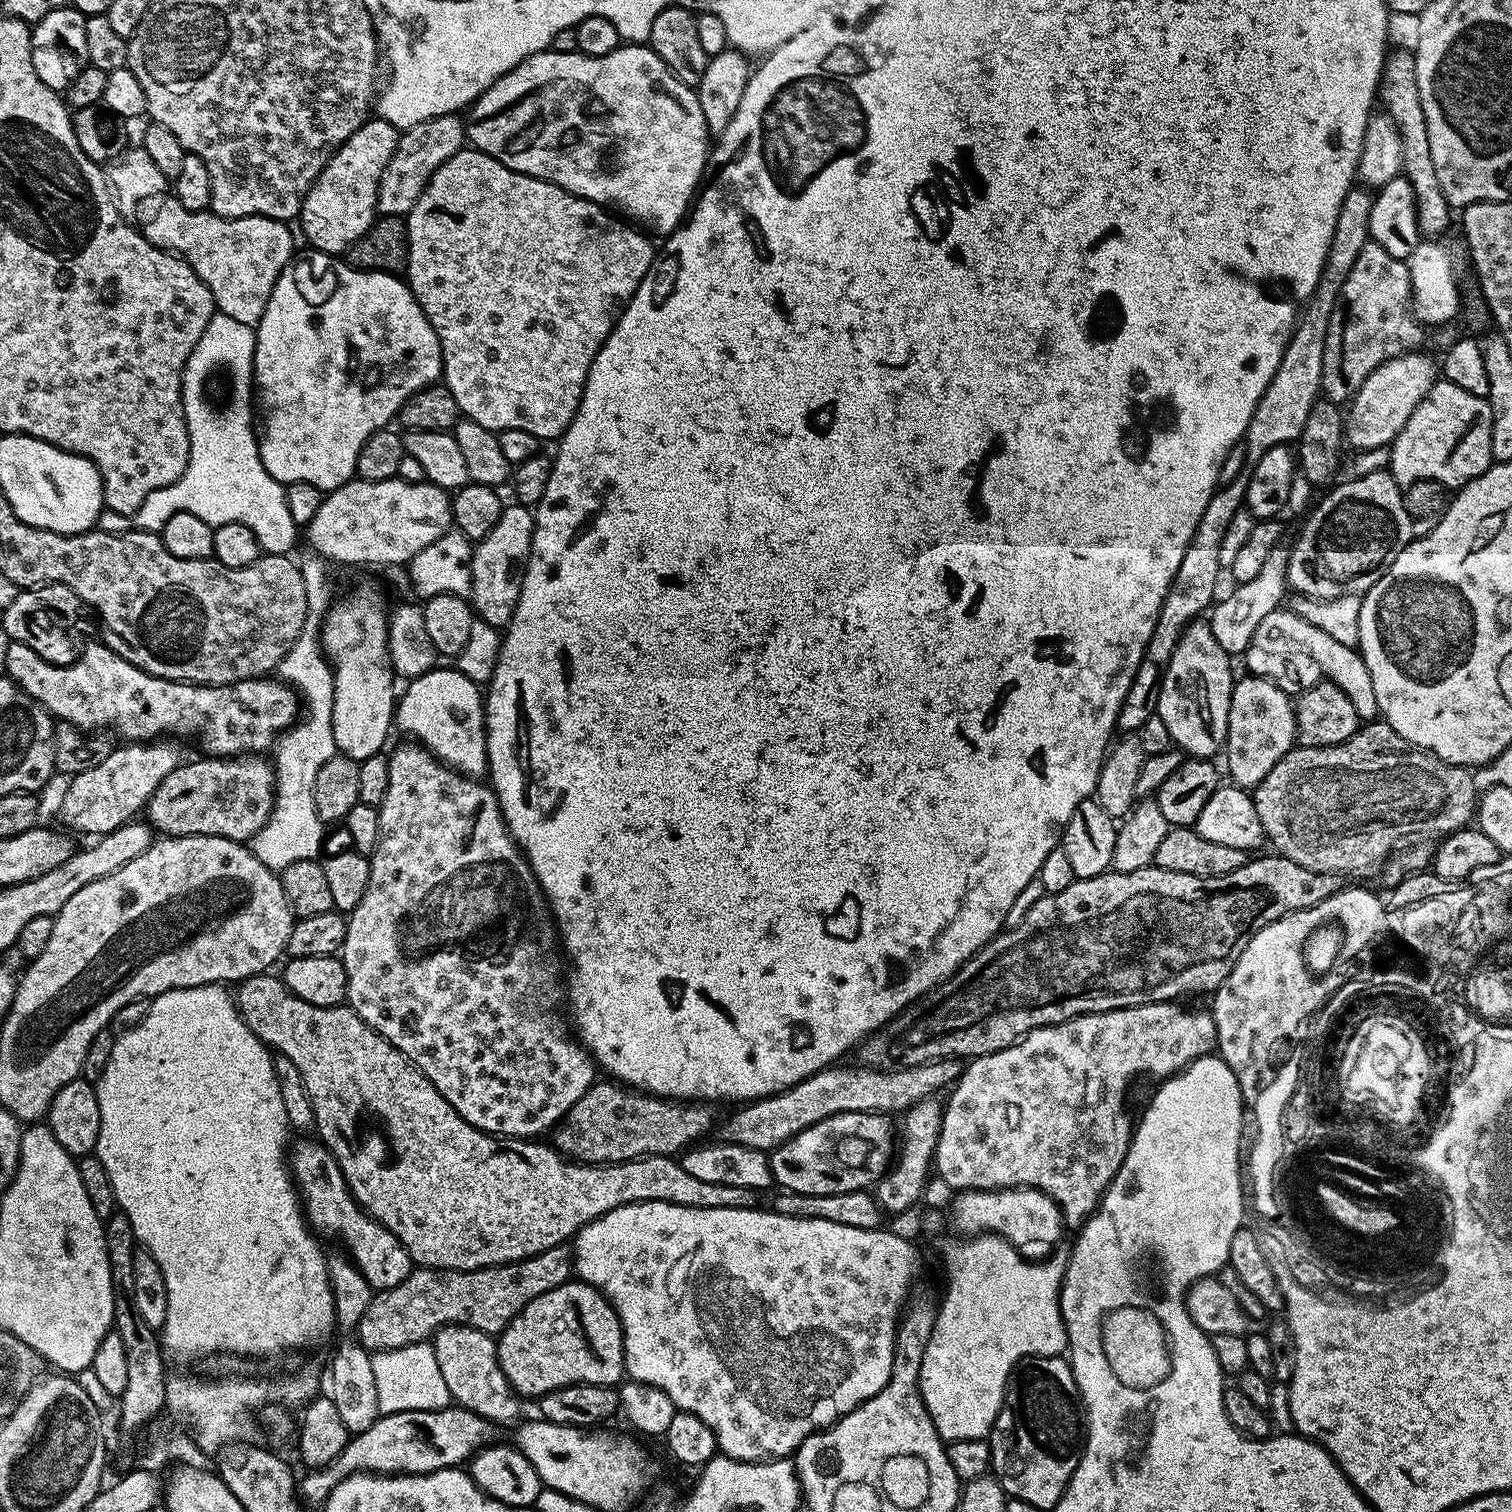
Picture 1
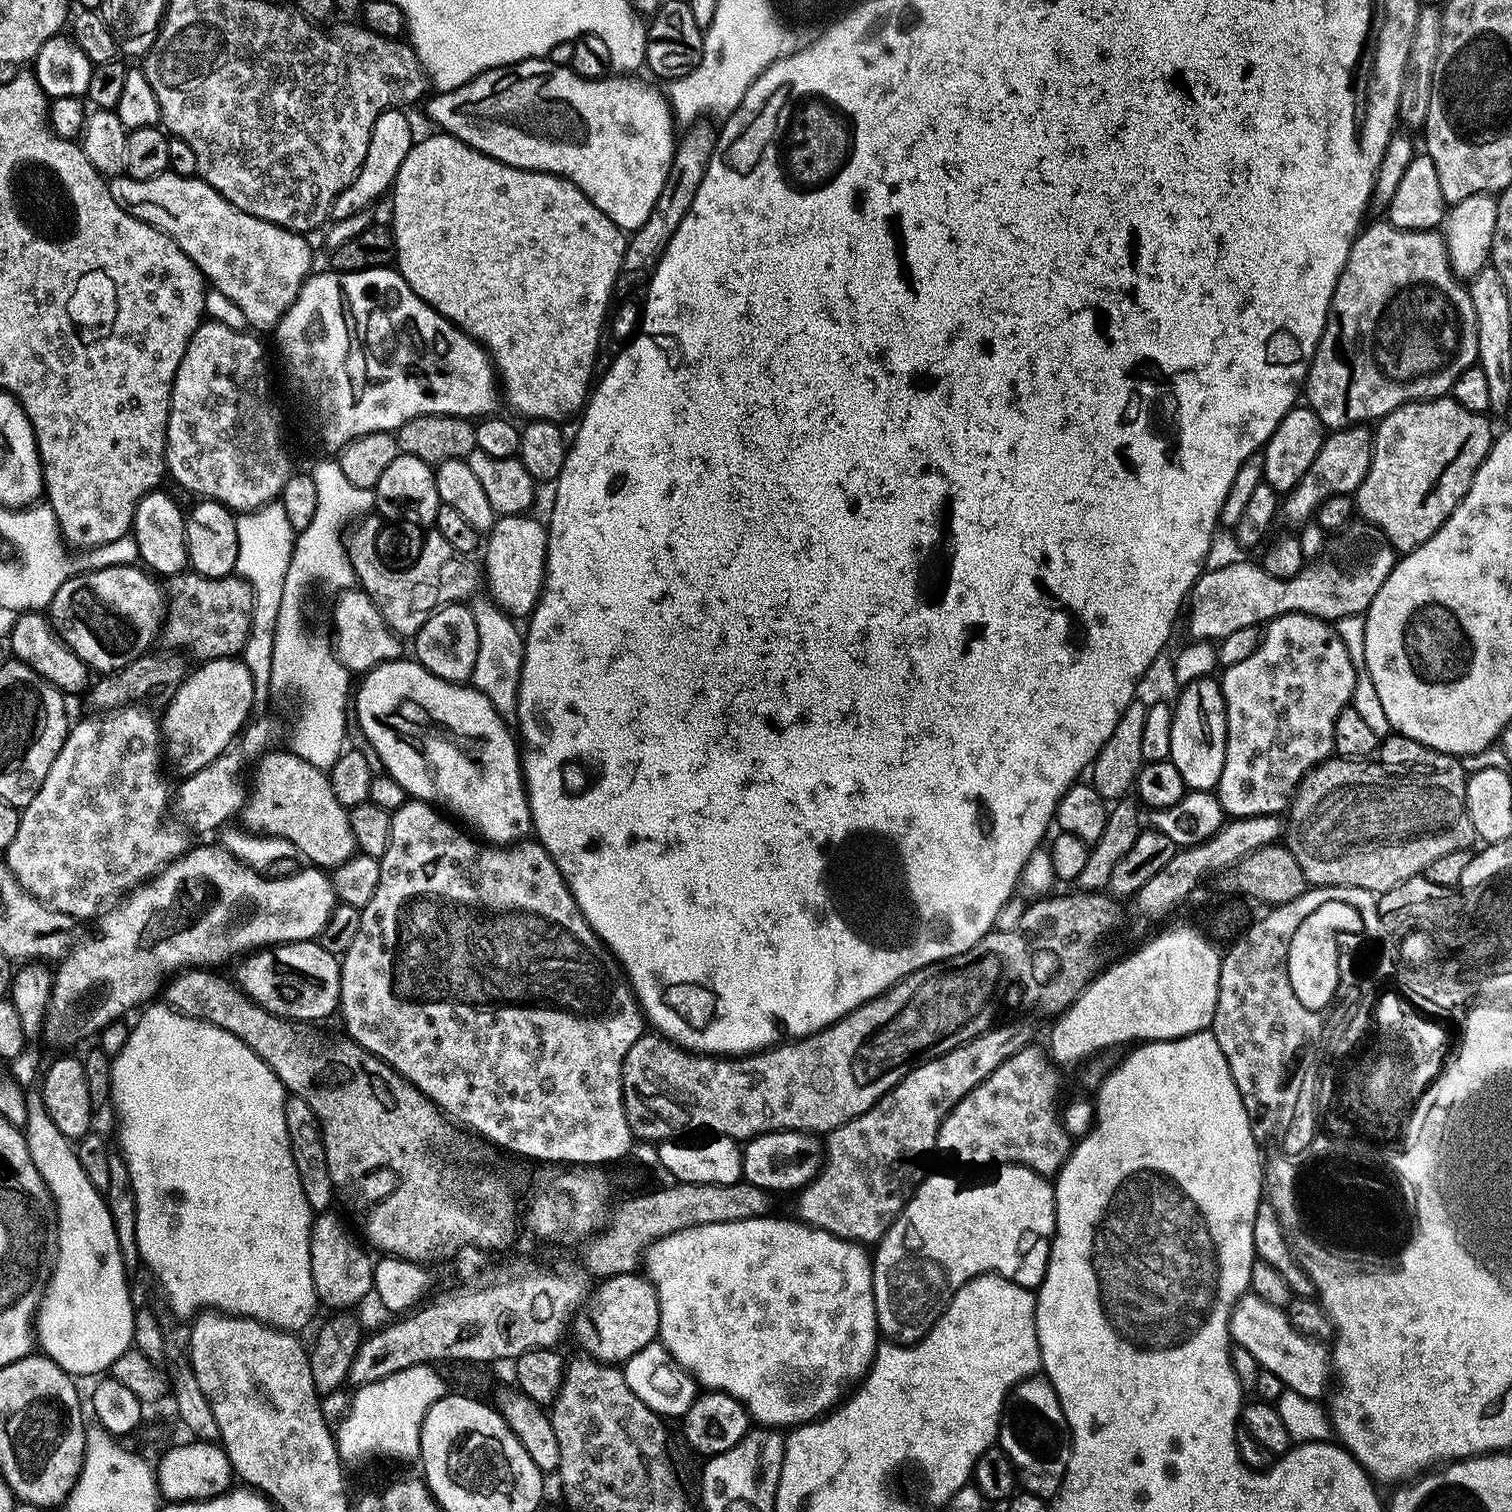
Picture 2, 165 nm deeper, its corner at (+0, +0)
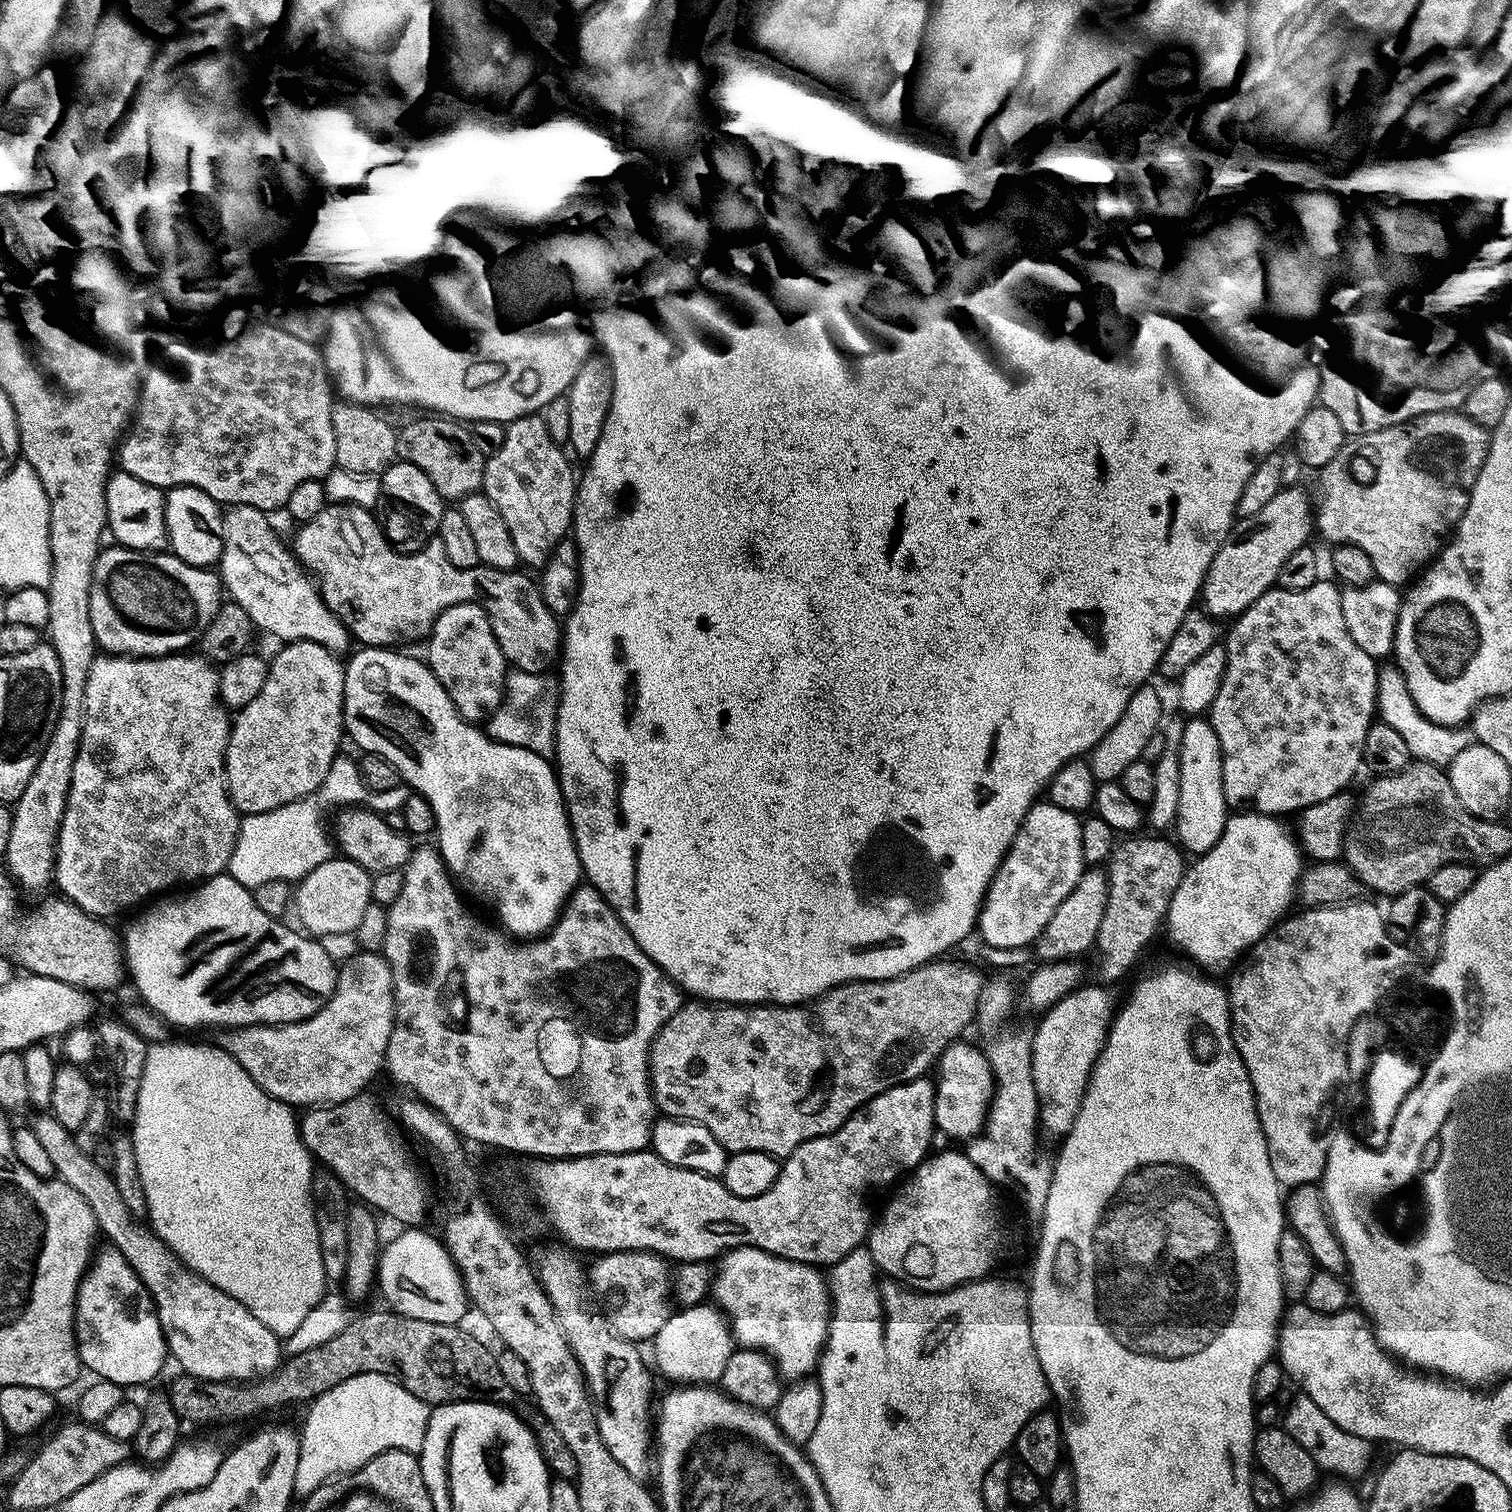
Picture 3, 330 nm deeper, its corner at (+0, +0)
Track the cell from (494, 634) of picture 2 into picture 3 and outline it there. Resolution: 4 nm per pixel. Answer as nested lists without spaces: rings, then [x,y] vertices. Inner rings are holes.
[[[513,669],[504,681],[504,698],[485,723],[485,731],[500,744],[528,749],[539,756],[551,757],[556,747],[558,680],[555,675]]]

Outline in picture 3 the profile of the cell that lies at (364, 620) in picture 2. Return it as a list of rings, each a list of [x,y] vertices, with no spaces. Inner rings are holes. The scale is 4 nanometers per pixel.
[[[233,504],[224,512],[224,550],[218,575],[230,600],[249,615],[259,631],[261,628],[277,636],[280,642],[318,642],[318,646],[326,646],[331,652],[347,653],[350,645],[347,626],[326,606],[319,587],[301,568],[293,549],[276,536],[277,529],[270,526],[267,515],[254,506]]]

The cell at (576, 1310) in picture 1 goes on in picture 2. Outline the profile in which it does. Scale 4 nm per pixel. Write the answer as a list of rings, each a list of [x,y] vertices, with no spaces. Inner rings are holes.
[[[623,1272],[621,1276],[609,1276],[601,1281],[601,1288],[599,1285],[595,1289],[594,1299],[591,1301],[592,1333],[585,1338],[584,1344],[593,1352],[591,1355],[605,1366],[616,1366],[629,1360],[631,1356],[638,1354],[638,1350],[657,1339],[660,1330],[660,1299],[656,1293],[656,1285],[647,1275],[640,1275],[636,1272]]]

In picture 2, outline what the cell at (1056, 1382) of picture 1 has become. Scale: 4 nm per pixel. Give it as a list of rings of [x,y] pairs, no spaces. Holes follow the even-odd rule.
[[[1043,1375],[1029,1376],[1009,1392],[1000,1417],[998,1446],[1016,1469],[1023,1491],[1045,1498],[1055,1497],[1059,1493],[1068,1469],[1070,1437],[1058,1394]],[[1012,1436],[1024,1436],[1024,1444],[1012,1444]]]

